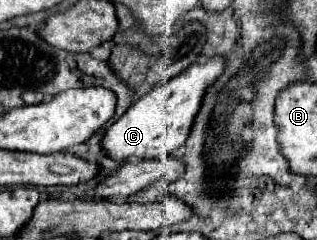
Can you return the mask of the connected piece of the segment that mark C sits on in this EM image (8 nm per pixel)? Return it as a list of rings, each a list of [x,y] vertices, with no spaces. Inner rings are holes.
[[[214,55],[206,63],[192,63],[192,67],[184,69],[174,79],[152,87],[146,95],[142,95],[130,109],[106,131],[102,139],[104,151],[114,159],[128,159],[128,157],[166,157],[178,151],[194,125],[194,119],[202,107],[206,91],[222,77],[226,71],[226,57]]]

